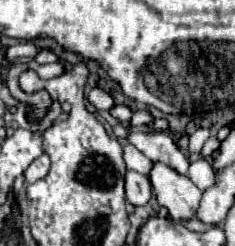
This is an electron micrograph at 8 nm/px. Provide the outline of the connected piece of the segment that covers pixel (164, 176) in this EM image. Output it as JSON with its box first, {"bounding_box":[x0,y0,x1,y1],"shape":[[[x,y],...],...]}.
{"bounding_box":[150,162,202,220],"shape":[[[156,162],[150,172],[150,182],[156,192],[158,204],[168,208],[174,220],[196,218],[202,192],[192,184],[188,176],[180,176],[166,164]]]}

